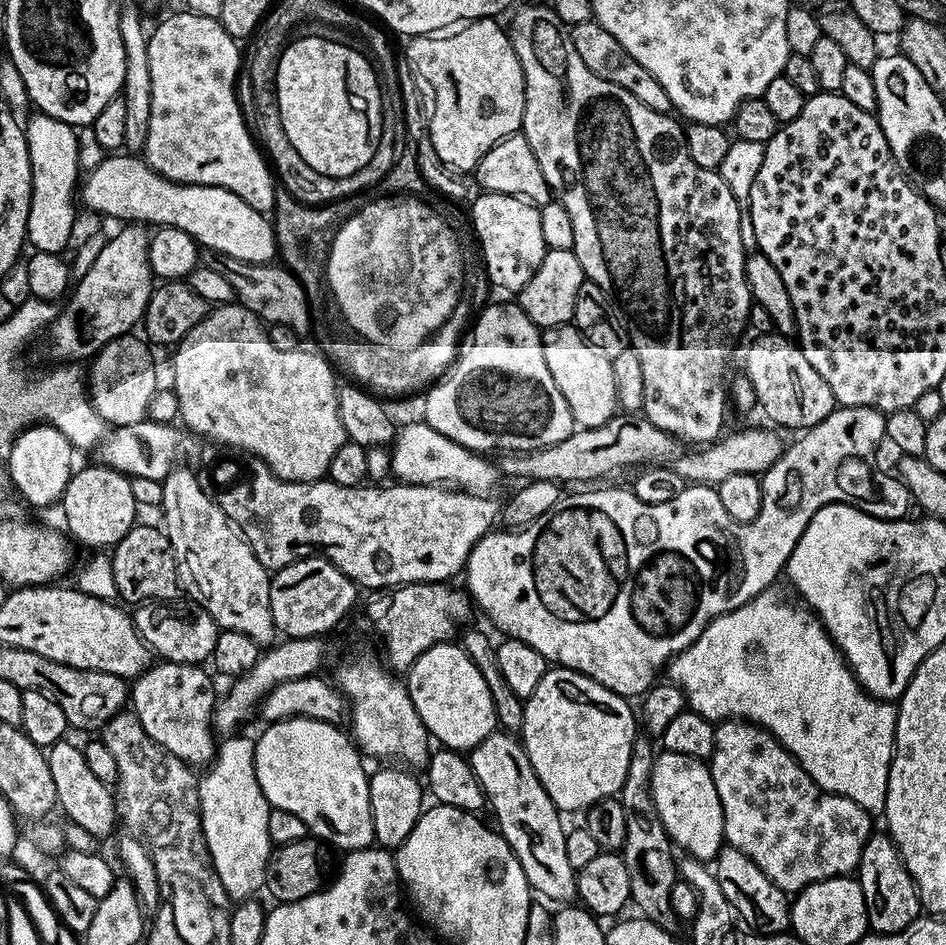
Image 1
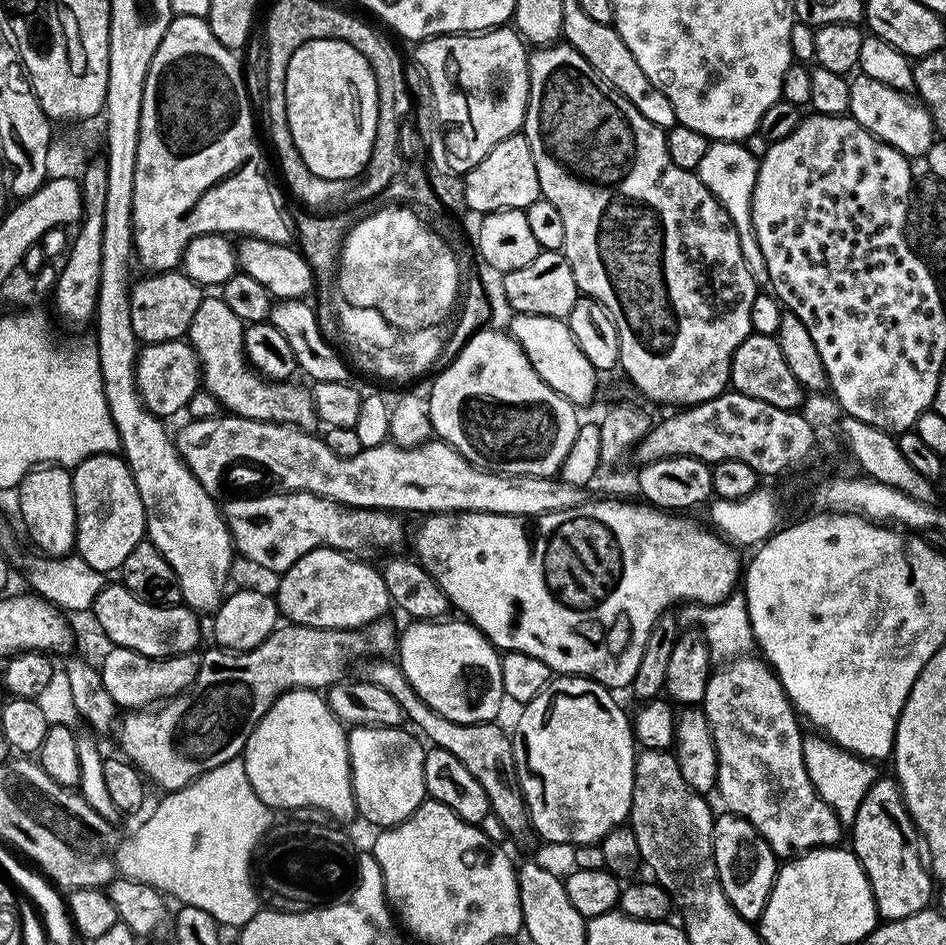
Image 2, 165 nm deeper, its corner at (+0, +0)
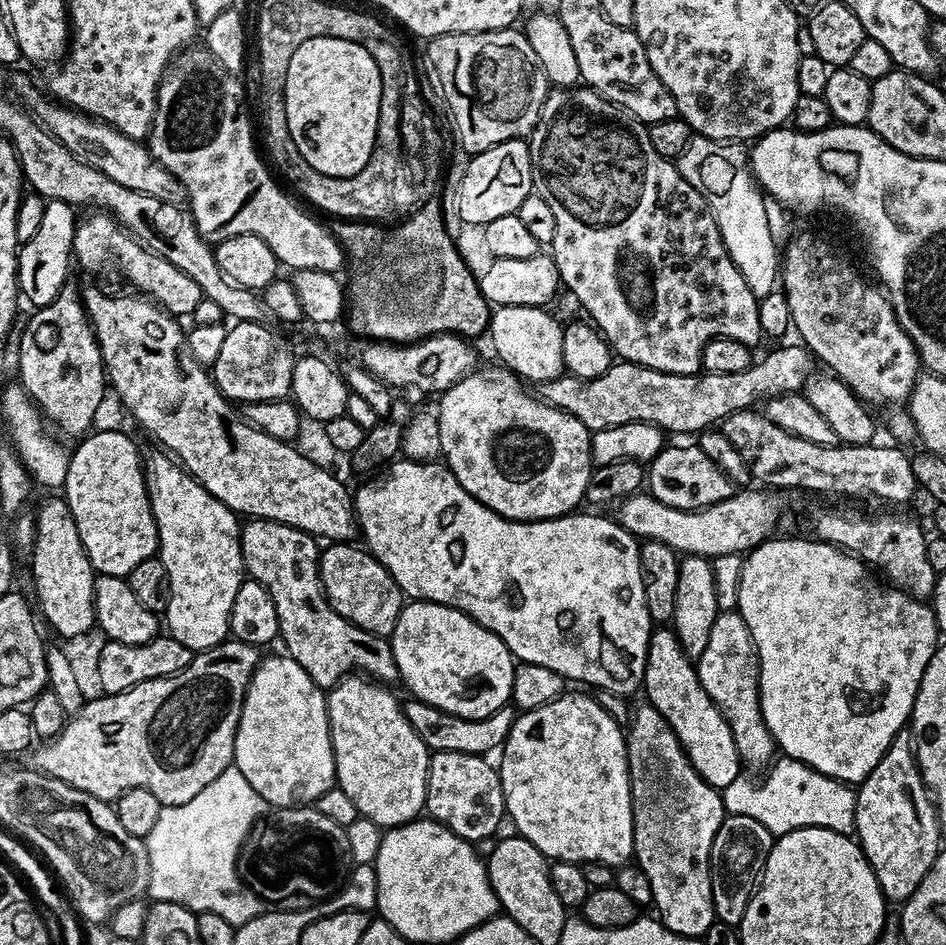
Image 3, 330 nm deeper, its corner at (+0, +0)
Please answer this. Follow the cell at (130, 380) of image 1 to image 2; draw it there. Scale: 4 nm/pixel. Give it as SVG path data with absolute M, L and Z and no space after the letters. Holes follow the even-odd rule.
M187 339L145 344L139 349L136 358L136 389L142 402L156 416L169 418L175 412L183 413L201 388L200 360Z

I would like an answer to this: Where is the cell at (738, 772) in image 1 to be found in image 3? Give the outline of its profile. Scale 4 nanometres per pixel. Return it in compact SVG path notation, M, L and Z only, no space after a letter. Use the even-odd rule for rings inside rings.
M724 610L716 617L714 626L710 626L710 638L706 641L706 650L702 650L702 658L695 661L696 673L714 706L726 718L726 726L730 726L730 734L734 734L734 746L738 750L741 761L752 768L767 769L773 763L778 749L776 740L770 734L762 716L760 705L760 664L756 660L756 647L752 645L752 635L739 611Z

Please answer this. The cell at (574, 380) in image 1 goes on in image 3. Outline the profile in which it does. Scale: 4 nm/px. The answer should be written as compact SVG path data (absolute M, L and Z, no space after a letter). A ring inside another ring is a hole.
M530 306L497 307L490 321L490 337L492 348L501 365L510 372L515 372L521 381L536 380L543 382L558 378L564 372L562 358L562 334L564 329L561 321L556 321L543 307Z

